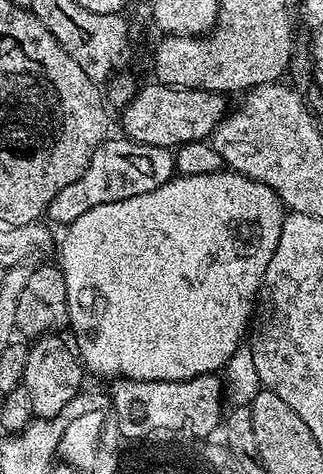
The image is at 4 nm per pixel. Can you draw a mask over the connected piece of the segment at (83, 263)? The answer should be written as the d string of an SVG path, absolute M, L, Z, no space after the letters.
M221 168L218 172L202 176L174 176L162 184L162 188L154 188L154 192L142 192L142 196L130 196L130 200L118 200L114 204L98 204L98 208L82 212L78 220L66 227L64 239L58 242L58 265L66 280L67 325L72 326L72 334L76 337L74 346L81 363L91 373L93 370L96 374L105 374L108 380L133 378L151 382L181 382L223 371L249 329L266 264L270 264L270 256L274 256L274 248L278 248L278 236L282 236L285 213L280 197L265 182L237 174L231 168Z

